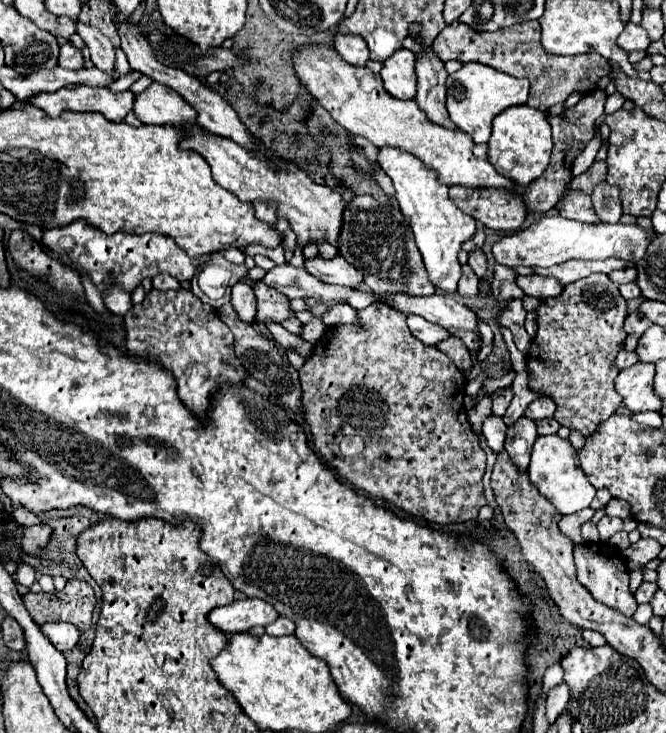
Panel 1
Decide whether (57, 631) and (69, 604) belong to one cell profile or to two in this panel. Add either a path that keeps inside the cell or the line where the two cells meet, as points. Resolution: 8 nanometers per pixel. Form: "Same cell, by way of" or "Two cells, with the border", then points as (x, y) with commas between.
Two cells, with the border (39, 626), (42, 626), (47, 622), (63, 621), (69, 624), (73, 624), (73, 626), (77, 628), (77, 630), (81, 633)

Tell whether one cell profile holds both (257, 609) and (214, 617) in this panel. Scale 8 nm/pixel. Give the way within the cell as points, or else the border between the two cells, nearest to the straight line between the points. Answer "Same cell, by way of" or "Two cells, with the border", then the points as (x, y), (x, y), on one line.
Same cell, by way of (236, 611)

